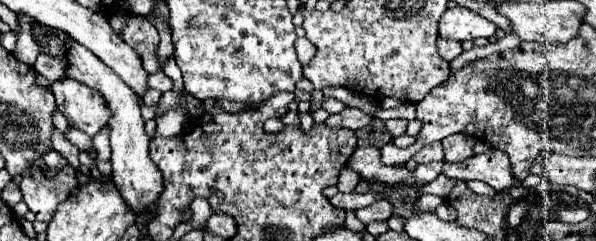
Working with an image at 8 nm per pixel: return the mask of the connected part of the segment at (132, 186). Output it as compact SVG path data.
M32 21L32 37L34 39L40 39L40 47L44 53L50 53L50 39L58 37L58 43L64 51L64 59L66 59L66 77L70 79L76 79L84 85L88 85L90 89L98 91L112 117L108 119L108 129L110 129L110 147L112 147L112 181L114 185L118 187L120 195L124 197L124 201L134 209L148 209L148 205L162 193L162 175L160 175L160 169L152 163L150 159L150 151L148 151L148 145L150 145L150 137L146 135L144 131L144 119L140 115L140 99L138 95L122 81L116 77L116 73L106 67L90 49L86 49L84 45L78 45L78 41L74 41L68 33L60 31L60 29L52 29L52 27L46 27L38 21Z

